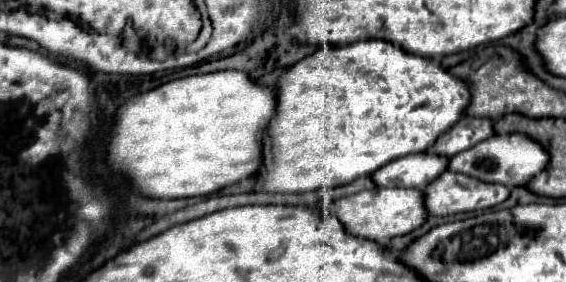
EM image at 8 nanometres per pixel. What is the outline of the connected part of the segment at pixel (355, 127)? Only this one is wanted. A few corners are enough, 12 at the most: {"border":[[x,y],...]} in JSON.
{"border":[[386,41],[278,77],[258,193],[426,151],[470,91]]}

